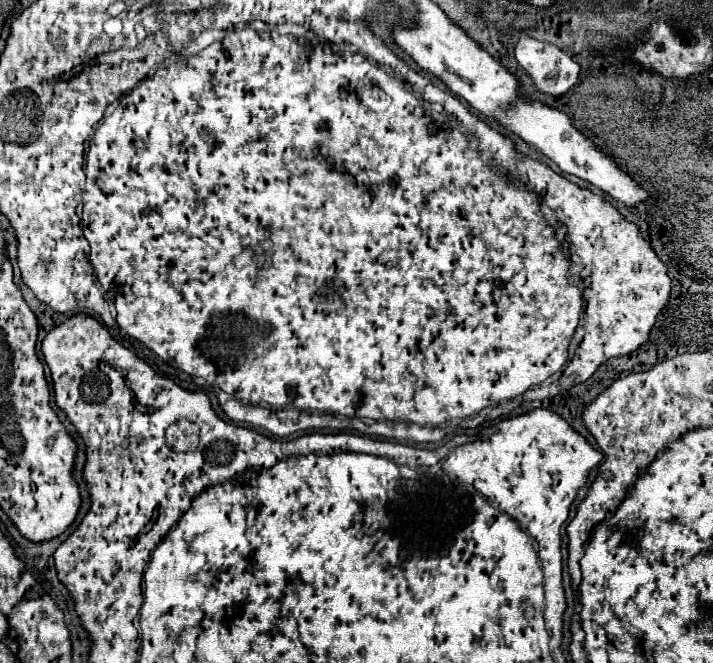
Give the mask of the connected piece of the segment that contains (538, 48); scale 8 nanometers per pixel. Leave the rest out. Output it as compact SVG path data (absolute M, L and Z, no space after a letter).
M522 36L516 44L516 60L524 62L526 74L538 92L554 96L570 90L578 78L580 66L558 46Z

